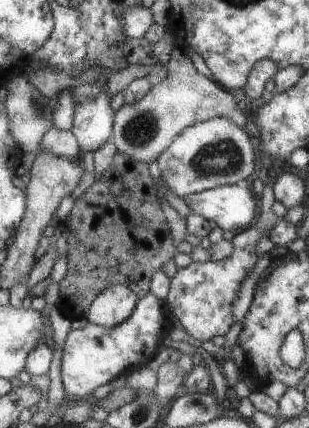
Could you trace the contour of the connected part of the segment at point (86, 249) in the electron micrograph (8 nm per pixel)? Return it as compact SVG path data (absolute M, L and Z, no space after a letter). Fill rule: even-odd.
M117 151L103 177L74 203L65 221L68 265L65 277L59 282L56 304L72 320L87 318L95 298L115 284L129 286L139 298L149 295L153 276L178 254L172 227L167 223L155 188L147 162ZM105 221L111 221L113 227L105 225Z

